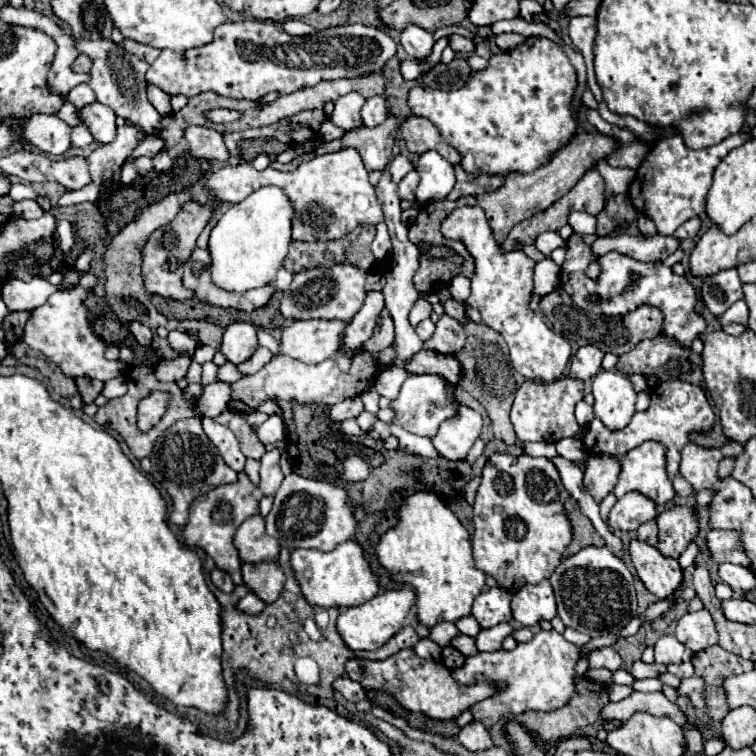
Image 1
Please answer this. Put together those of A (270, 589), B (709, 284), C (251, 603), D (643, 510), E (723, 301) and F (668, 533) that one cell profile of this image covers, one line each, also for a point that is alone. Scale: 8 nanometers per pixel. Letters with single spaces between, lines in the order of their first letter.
A
B E
C
D
F

